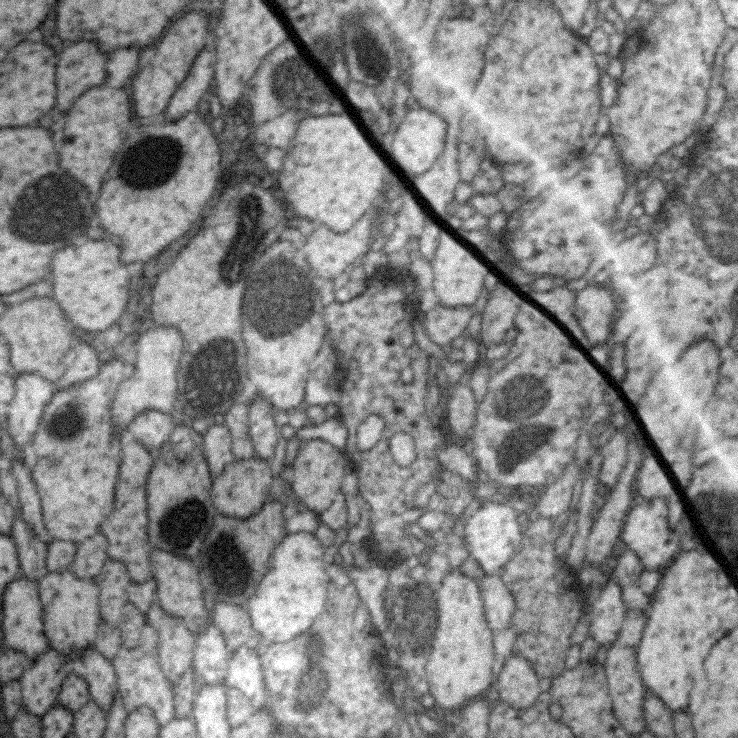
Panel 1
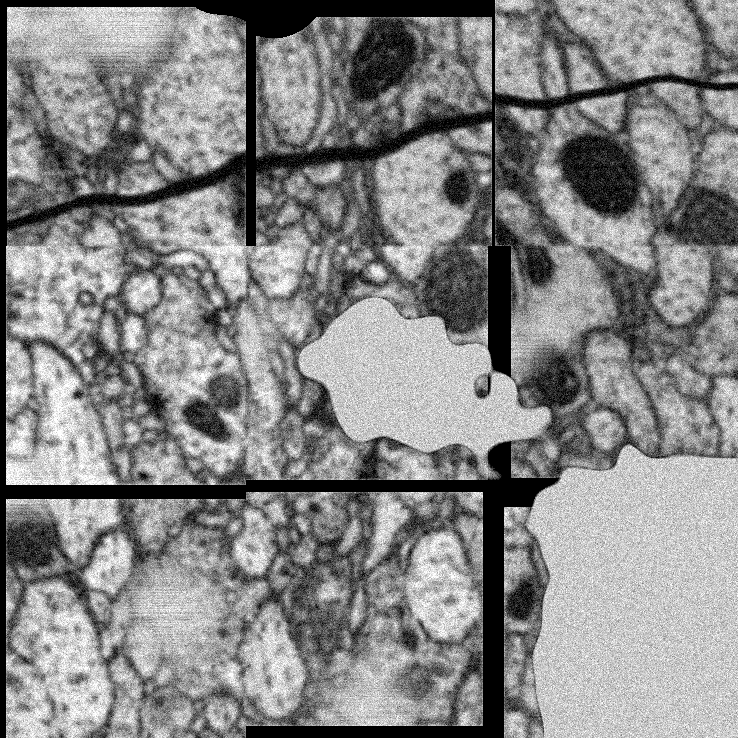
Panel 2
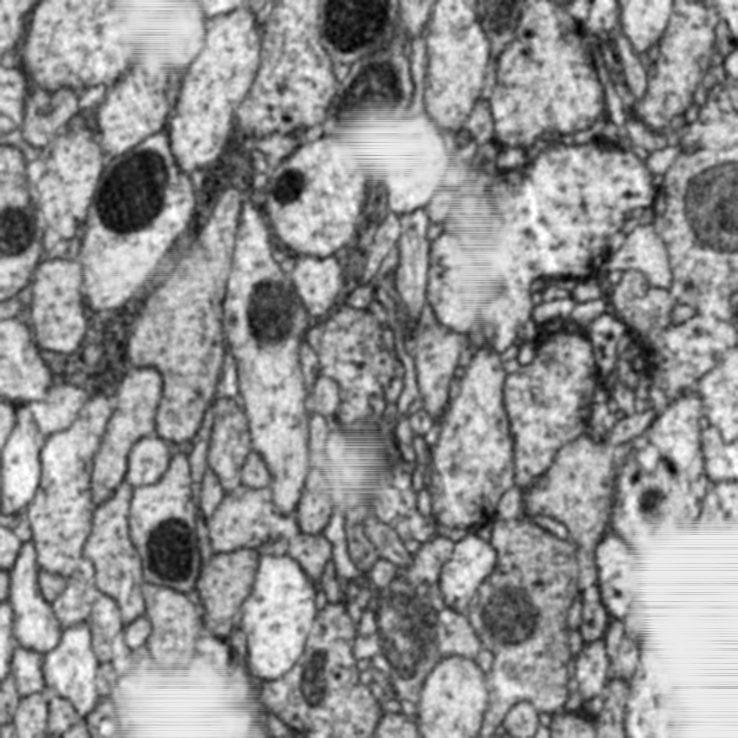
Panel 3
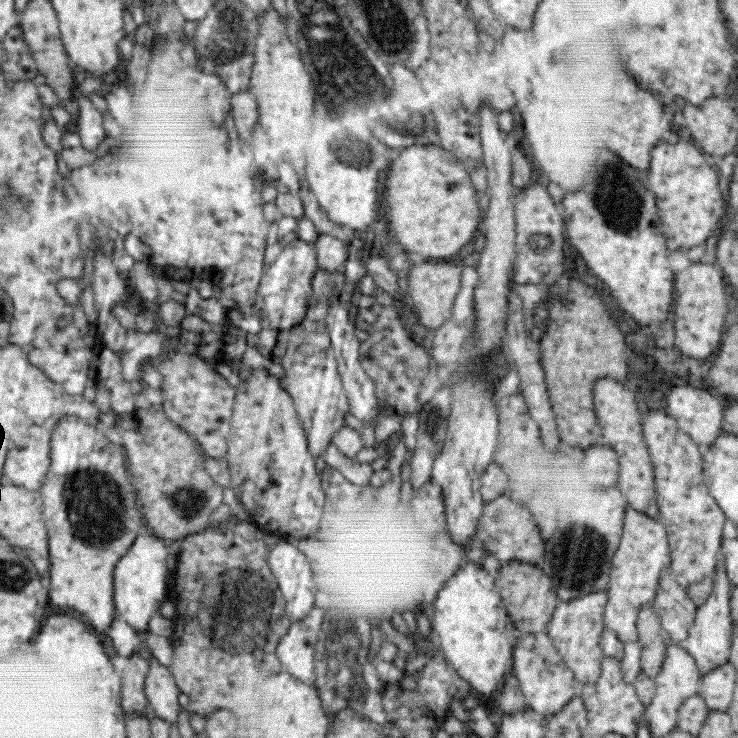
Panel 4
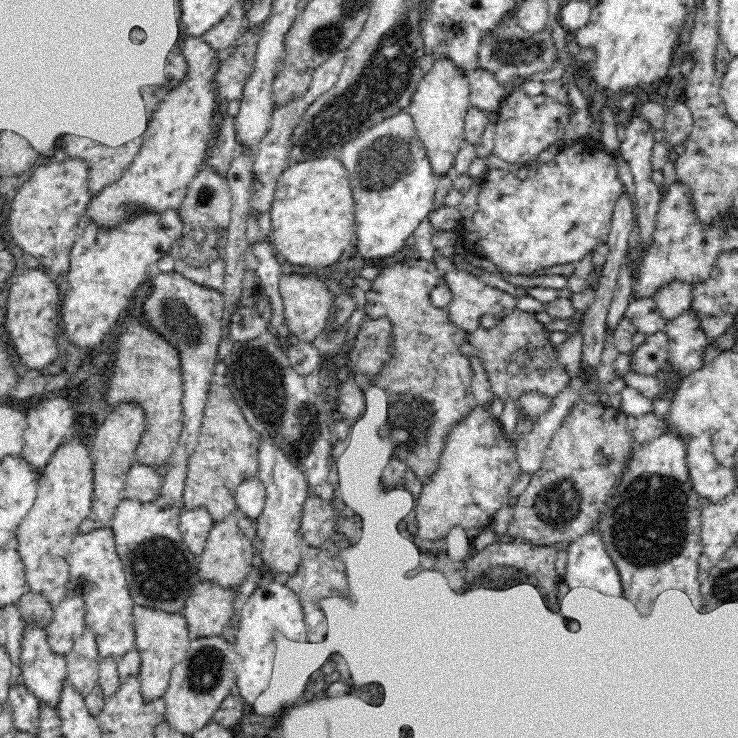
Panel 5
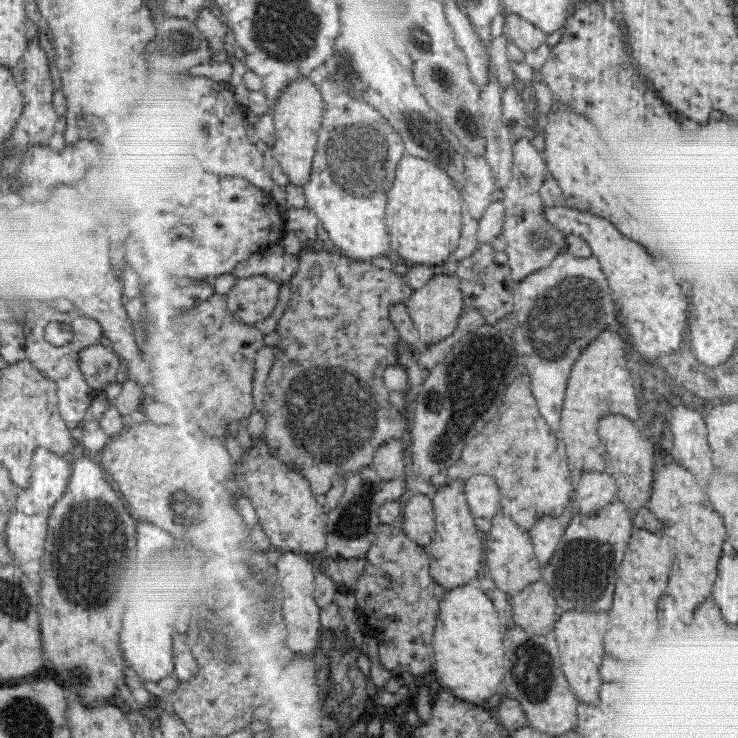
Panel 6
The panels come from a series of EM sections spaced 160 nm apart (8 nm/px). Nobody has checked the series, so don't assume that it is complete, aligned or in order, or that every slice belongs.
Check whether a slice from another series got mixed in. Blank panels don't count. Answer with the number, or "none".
none

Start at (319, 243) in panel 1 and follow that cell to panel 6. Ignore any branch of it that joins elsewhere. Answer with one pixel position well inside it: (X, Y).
(435, 309)

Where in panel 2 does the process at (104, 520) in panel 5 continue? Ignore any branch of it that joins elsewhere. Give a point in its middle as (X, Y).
(610, 366)

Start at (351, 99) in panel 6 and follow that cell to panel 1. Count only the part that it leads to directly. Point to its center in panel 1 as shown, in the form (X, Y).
(418, 142)

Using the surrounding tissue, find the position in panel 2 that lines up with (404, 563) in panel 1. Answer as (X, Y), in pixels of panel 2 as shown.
(323, 553)

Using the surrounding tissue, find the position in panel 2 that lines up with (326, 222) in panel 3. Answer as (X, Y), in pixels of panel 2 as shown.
(418, 224)

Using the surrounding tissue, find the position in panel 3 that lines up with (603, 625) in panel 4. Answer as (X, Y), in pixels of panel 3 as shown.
(142, 628)

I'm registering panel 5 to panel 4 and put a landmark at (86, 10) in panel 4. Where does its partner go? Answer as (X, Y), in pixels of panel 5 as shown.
(643, 7)

